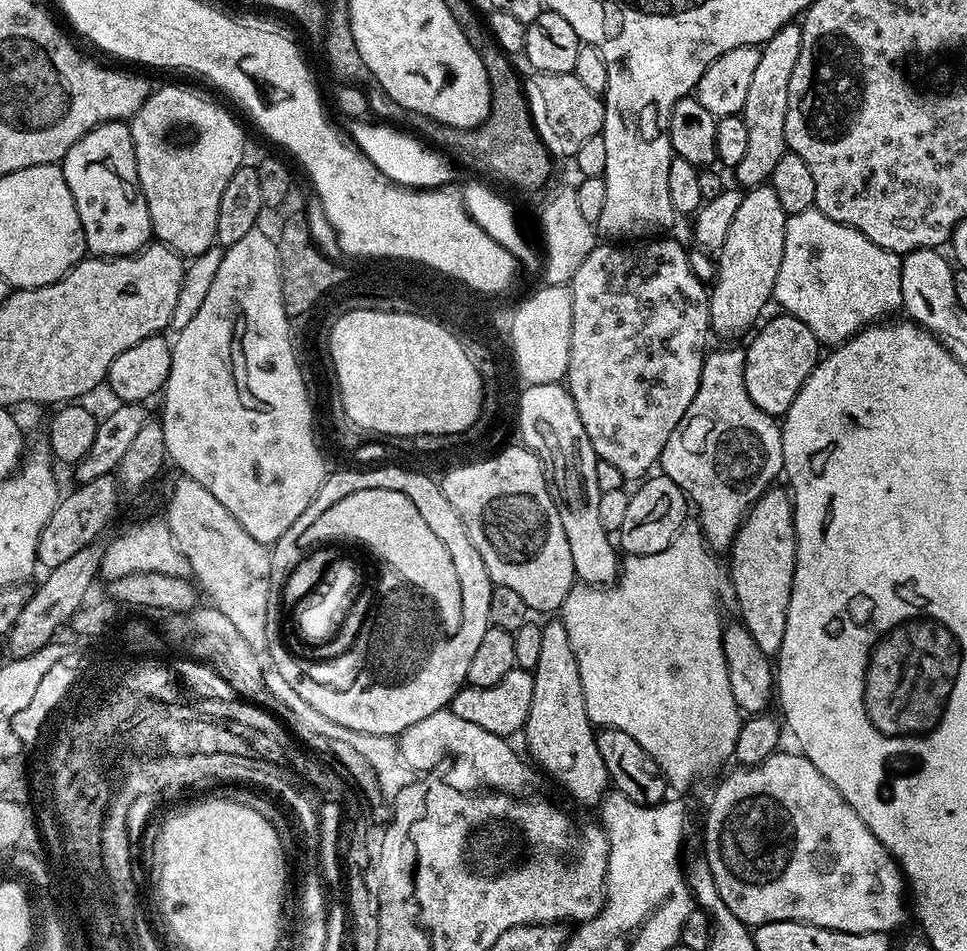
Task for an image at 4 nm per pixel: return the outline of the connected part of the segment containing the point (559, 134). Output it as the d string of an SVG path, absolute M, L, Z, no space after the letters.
M533 71L531 75L524 80L524 97L528 99L528 109L542 142L553 157L575 157L582 142L603 133L604 101L601 93L589 90L571 72L550 74Z

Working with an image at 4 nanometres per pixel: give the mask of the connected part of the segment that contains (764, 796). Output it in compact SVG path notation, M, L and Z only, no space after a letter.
M778 750L770 758L766 758L761 764L751 766L740 766L732 772L720 785L716 788L716 793L712 796L712 801L708 804L708 817L704 820L704 848L702 854L710 862L710 874L714 874L714 886L718 886L718 894L722 894L722 902L726 902L726 906L731 910L734 916L737 916L740 921L749 926L765 924L766 922L778 922L779 920L789 920L790 922L802 922L803 924L813 924L819 928L826 930L834 930L835 932L849 932L850 934L866 934L867 932L882 932L885 934L891 933L891 928L896 928L904 920L904 904L906 908L906 877L900 870L899 864L893 856L886 850L886 846L882 846L882 842L878 842L878 838L874 838L874 834L870 830L870 826L866 826L866 822L862 822L862 818L858 818L858 814L846 802L846 798L842 798L842 794L835 788L827 779L820 773L818 766L814 766L814 762L810 762L799 751L784 752Z

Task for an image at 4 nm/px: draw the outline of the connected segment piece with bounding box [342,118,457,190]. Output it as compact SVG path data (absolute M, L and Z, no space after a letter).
M348 118L342 124L343 131L349 136L353 144L360 148L378 170L396 184L404 187L411 187L417 190L434 190L451 184L456 176L457 165L446 157L441 151L430 147L427 143L422 144L418 139L392 127L393 125L378 124L375 126L372 122L366 122L364 118Z

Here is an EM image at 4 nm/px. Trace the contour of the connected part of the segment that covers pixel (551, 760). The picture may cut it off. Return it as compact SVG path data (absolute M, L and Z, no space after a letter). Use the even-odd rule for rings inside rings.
M552 618L542 627L542 650L534 669L534 702L530 702L530 714L522 729L522 737L528 743L527 755L531 763L553 776L580 804L599 805L610 788L606 762L598 754L598 742L592 719L586 710L586 698L582 694L582 678L578 674L578 658L574 658L574 646L570 646L570 634L566 634L563 619Z

